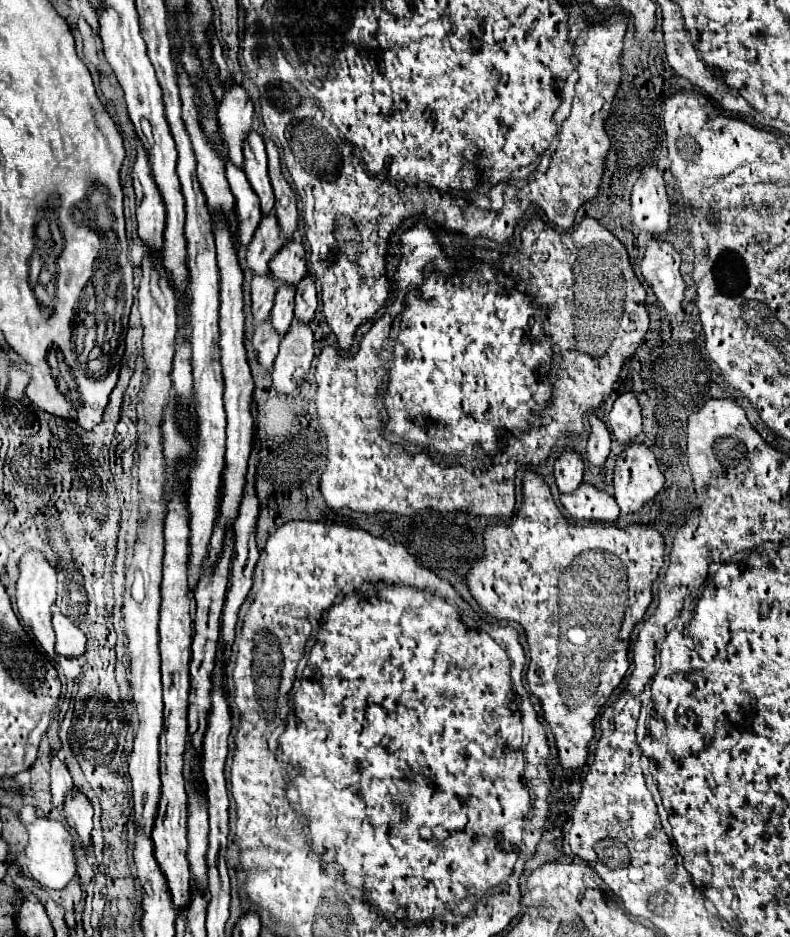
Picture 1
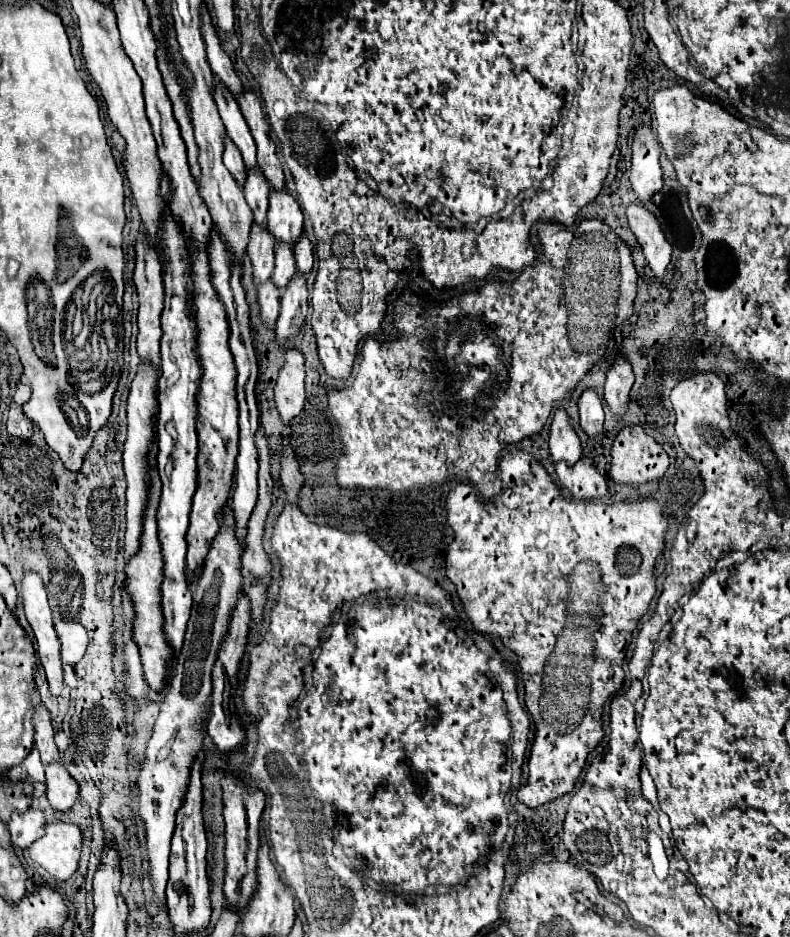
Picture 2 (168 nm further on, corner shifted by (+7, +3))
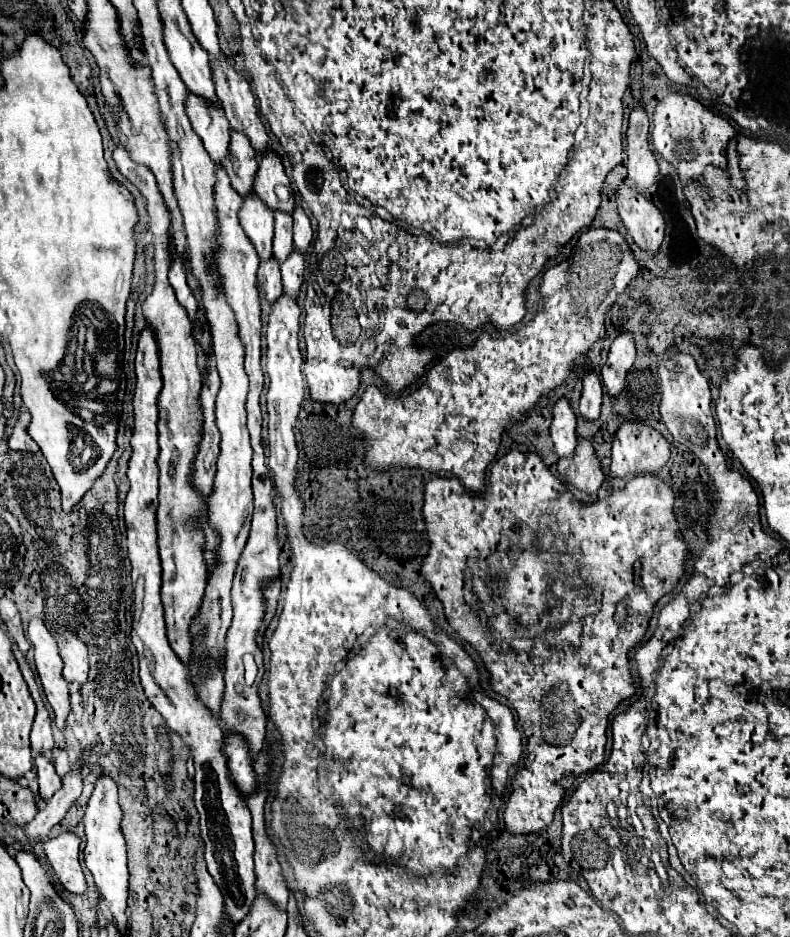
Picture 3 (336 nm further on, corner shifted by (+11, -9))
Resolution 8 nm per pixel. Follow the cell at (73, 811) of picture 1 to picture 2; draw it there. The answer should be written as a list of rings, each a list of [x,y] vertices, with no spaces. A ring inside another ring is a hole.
[[[53,762],[45,766],[45,784],[47,784],[47,798],[55,810],[67,812],[75,800],[79,798],[79,786],[67,772],[61,762]]]

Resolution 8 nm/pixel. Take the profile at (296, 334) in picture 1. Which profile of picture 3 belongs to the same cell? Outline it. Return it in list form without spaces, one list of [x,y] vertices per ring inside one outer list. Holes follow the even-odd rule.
[[[293,250],[291,258],[287,258],[287,262],[283,262],[281,266],[281,276],[283,276],[283,294],[297,298],[301,284],[303,284],[303,272],[305,272],[305,262],[303,262],[303,254]]]

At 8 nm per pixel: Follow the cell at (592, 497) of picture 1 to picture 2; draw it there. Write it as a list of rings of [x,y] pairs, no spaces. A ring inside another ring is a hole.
[[[581,456],[579,464],[575,466],[567,466],[567,462],[557,462],[555,472],[561,486],[565,486],[577,500],[591,500],[607,494],[607,480],[593,466],[591,458]]]

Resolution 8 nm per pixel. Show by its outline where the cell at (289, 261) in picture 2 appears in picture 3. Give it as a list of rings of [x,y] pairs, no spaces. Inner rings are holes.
[[[275,214],[275,236],[273,236],[273,256],[283,264],[293,252],[293,218],[287,214]]]

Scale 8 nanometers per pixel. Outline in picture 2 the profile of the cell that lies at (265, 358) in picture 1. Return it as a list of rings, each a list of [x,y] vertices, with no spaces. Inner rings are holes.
[[[271,280],[263,282],[263,286],[259,286],[259,304],[261,304],[261,314],[263,320],[273,328],[275,320],[279,316],[279,306],[281,306],[281,294],[279,290],[275,290],[275,284]]]

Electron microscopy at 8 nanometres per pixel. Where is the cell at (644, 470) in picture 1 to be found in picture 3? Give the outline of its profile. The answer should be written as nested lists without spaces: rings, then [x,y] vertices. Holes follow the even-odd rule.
[[[625,422],[613,440],[611,474],[615,478],[659,474],[669,460],[669,442],[645,424]]]

